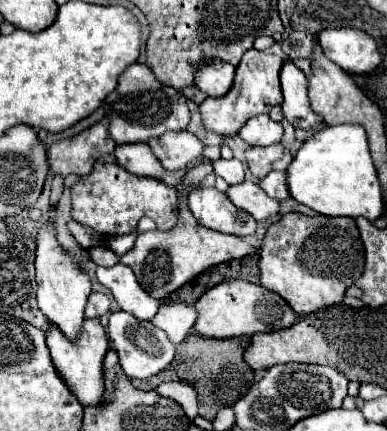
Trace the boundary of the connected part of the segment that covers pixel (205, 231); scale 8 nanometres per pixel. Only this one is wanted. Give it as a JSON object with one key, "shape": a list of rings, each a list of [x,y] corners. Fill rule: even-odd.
{"shape":[[[193,186],[181,190],[179,222],[175,228],[171,228],[167,232],[153,230],[153,232],[137,234],[135,246],[127,254],[121,256],[121,262],[133,268],[143,290],[147,290],[157,300],[165,300],[171,292],[175,292],[185,282],[189,282],[191,278],[195,278],[197,274],[201,274],[203,270],[207,270],[211,266],[217,266],[221,262],[229,262],[229,260],[243,258],[247,254],[257,252],[257,248],[247,244],[241,236],[215,232],[215,230],[209,230],[209,228],[197,224],[197,220],[193,218],[191,210],[187,206],[187,194],[191,190],[193,190]]]}

